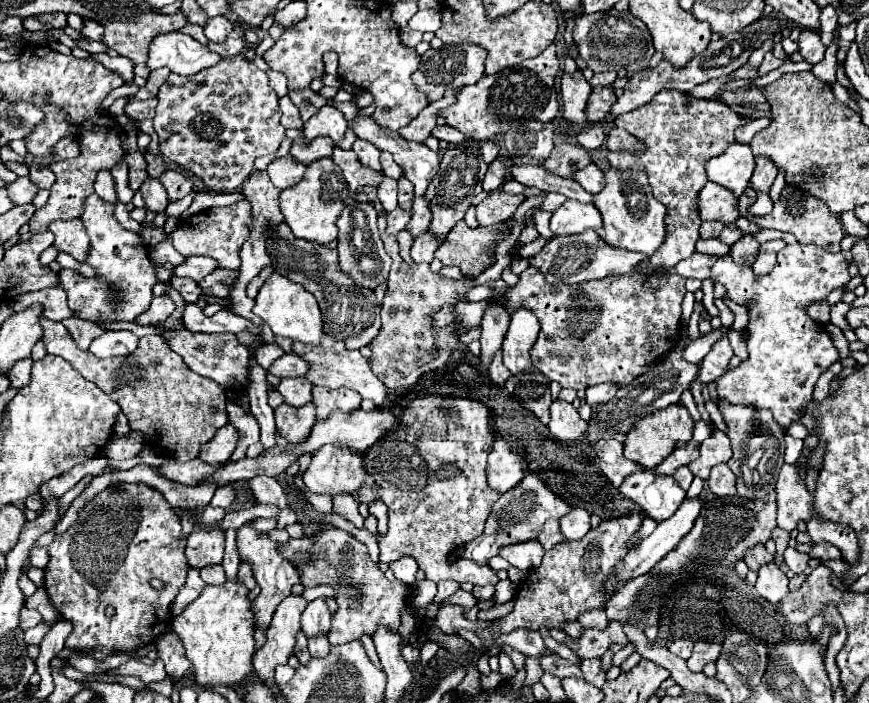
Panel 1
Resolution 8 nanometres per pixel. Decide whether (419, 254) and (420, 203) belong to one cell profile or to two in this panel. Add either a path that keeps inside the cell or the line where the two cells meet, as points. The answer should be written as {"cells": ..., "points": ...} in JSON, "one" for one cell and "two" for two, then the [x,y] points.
{"cells":"two","points":[[414,237],[419,236],[419,234],[423,234],[423,232],[428,231]]}

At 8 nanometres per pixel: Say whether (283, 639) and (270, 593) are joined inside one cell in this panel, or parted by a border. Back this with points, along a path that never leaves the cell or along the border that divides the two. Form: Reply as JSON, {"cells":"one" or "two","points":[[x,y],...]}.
{"cells":"two","points":[[266,631],[269,629],[269,626],[271,625],[276,609],[283,603],[283,600],[285,600],[285,598],[288,598],[292,594]]}

